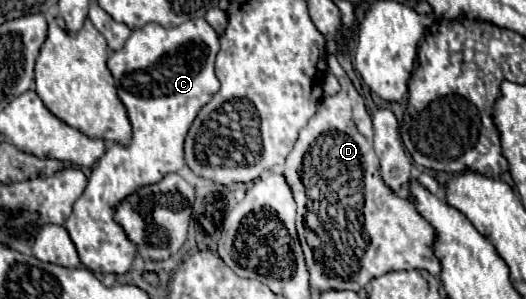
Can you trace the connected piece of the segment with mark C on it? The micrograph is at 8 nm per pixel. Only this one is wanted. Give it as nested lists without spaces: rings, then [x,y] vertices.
[[[191,19],[171,29],[147,23],[131,33],[121,51],[109,55],[107,67],[133,125],[133,137],[125,147],[113,141],[107,143],[105,157],[91,171],[85,191],[73,203],[73,213],[65,221],[79,259],[89,271],[97,275],[123,275],[131,271],[139,255],[137,245],[129,239],[123,225],[113,219],[115,209],[125,197],[141,187],[159,183],[165,175],[185,165],[185,135],[199,109],[219,91],[219,79],[213,69],[217,51],[219,35],[215,29],[205,19]]]

